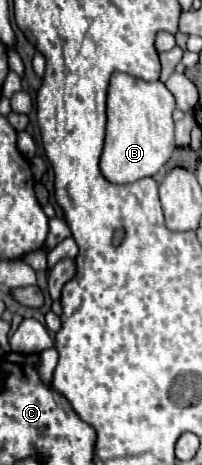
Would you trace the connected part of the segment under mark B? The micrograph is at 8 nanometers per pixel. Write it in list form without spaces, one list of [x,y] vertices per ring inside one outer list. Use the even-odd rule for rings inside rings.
[[[124,72],[110,76],[106,98],[106,140],[100,170],[114,184],[130,184],[144,176],[154,176],[170,158],[174,144],[172,112],[176,108],[172,92],[160,82],[146,82]]]

